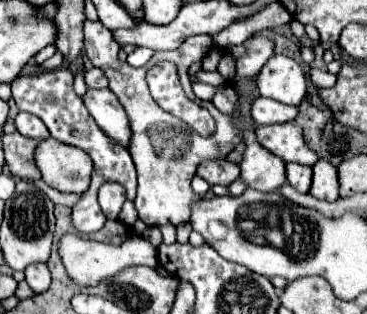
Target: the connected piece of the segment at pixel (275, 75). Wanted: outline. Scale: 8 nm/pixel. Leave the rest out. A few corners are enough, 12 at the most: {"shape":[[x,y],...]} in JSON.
{"shape":[[274,54],[256,76],[260,96],[298,106],[302,68]]}

